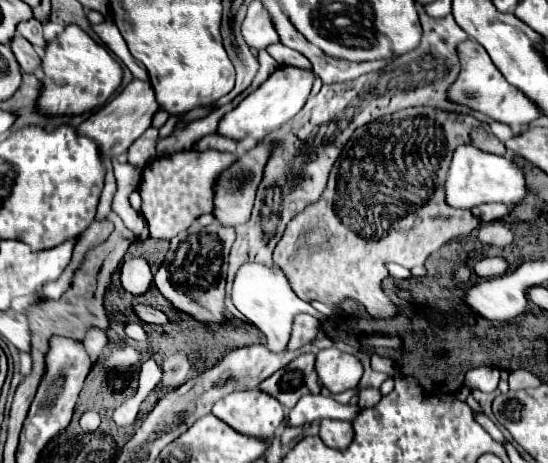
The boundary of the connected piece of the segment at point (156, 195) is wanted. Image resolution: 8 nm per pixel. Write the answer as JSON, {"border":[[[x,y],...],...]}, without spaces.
{"border":[[[177,152],[173,156],[159,156],[143,170],[139,194],[143,198],[141,214],[149,224],[151,238],[171,240],[175,234],[187,230],[199,214],[213,210],[213,180],[227,168],[235,156],[231,152]]]}

